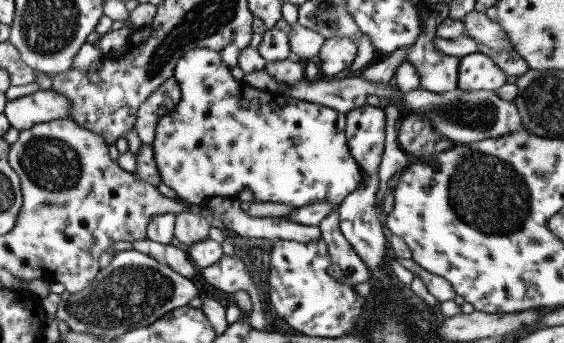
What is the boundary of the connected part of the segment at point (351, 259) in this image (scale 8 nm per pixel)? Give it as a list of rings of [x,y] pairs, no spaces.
[[[332,209],[324,219],[319,221],[317,227],[321,239],[327,246],[327,254],[331,262],[331,268],[326,272],[334,279],[348,285],[355,286],[360,282],[370,282],[369,271],[340,232],[337,209]]]

